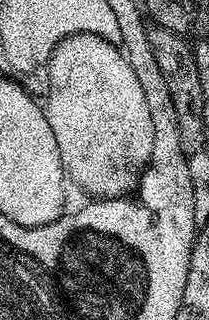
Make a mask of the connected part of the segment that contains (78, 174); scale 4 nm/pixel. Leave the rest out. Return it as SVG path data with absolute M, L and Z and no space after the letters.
M90 34L72 35L63 40L50 54L50 61L44 67L50 81L50 91L46 94L44 109L48 128L56 136L56 148L66 177L90 194L91 199L125 199L126 194L135 189L142 171L147 169L154 149L152 148L152 120L140 80L132 72L125 53L117 45Z

